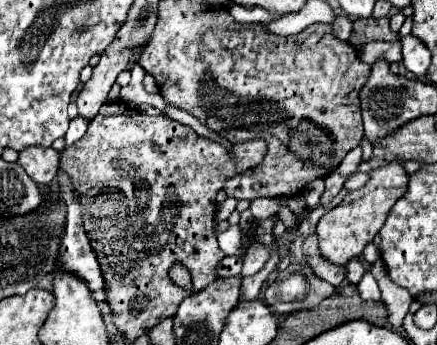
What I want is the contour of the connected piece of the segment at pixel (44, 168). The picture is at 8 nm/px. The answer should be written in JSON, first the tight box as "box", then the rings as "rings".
{"box":[19,147,59,185],"rings":[[[29,147],[19,153],[19,165],[39,185],[51,185],[59,169],[59,151],[53,147]]]}

